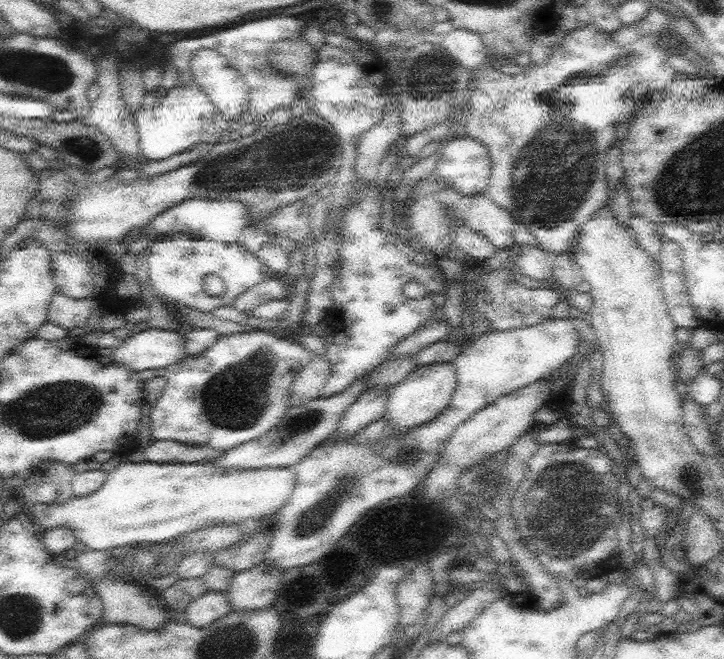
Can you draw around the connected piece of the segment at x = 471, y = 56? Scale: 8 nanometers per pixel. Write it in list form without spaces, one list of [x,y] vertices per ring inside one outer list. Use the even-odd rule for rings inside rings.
[[[453,28],[449,34],[443,36],[441,46],[469,72],[471,68],[491,60],[483,46],[483,38],[479,32],[467,28]]]

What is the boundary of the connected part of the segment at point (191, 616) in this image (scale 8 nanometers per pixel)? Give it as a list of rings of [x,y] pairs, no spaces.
[[[205,592],[185,608],[183,622],[195,628],[205,628],[229,614],[225,592]]]

